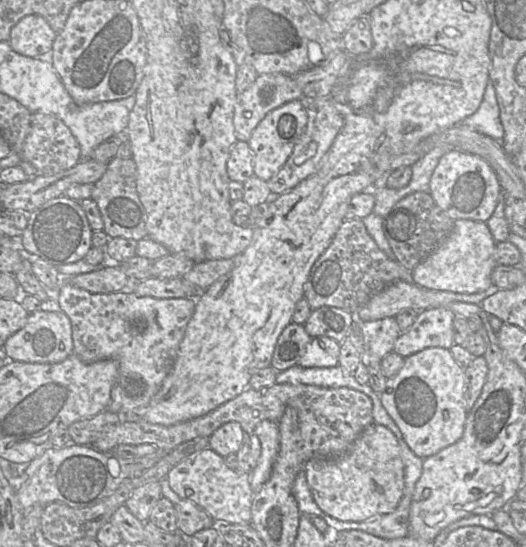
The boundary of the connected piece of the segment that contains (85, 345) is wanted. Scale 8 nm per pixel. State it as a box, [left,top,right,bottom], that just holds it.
[58,282,196,415]

